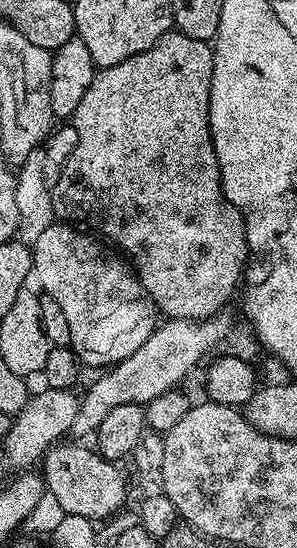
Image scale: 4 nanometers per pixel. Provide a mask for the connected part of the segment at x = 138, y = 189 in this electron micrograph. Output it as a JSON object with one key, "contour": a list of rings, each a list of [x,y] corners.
{"contour":[[[170,29],[163,37],[159,37],[159,41],[155,41],[155,45],[151,49],[147,49],[143,53],[135,53],[135,57],[127,57],[127,61],[119,61],[119,65],[111,65],[110,67],[102,67],[96,72],[91,81],[91,85],[87,85],[87,93],[83,93],[83,101],[79,101],[79,109],[75,109],[75,113],[71,116],[71,124],[77,130],[77,144],[73,147],[73,152],[69,155],[69,160],[65,163],[65,168],[61,171],[61,176],[56,176],[55,186],[53,187],[53,213],[58,220],[64,221],[70,225],[80,225],[82,228],[88,229],[90,232],[98,233],[102,231],[111,242],[117,247],[122,247],[126,251],[124,254],[131,260],[132,266],[137,272],[137,277],[141,284],[145,287],[146,293],[153,301],[153,306],[166,320],[171,319],[208,319],[209,316],[218,314],[222,310],[221,307],[229,298],[238,290],[239,284],[242,282],[245,274],[245,264],[250,258],[249,246],[247,245],[247,233],[245,232],[245,222],[241,216],[241,211],[231,201],[227,201],[227,197],[223,191],[221,184],[221,174],[219,173],[219,161],[215,157],[215,145],[211,141],[211,125],[209,124],[209,94],[211,93],[211,73],[213,72],[213,49],[206,40],[196,39],[195,37],[187,37],[179,30]]]}

